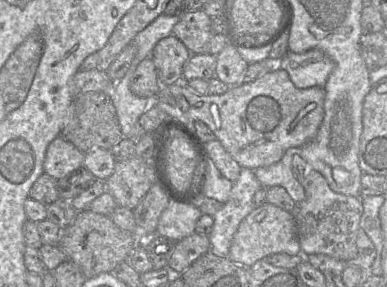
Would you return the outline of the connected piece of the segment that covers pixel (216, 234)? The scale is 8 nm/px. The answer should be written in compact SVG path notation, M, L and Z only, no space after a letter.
M241 168L228 201L213 215L213 227L208 237L210 251L216 256L229 258L233 237L242 220L256 208L253 197L261 187L252 169Z

